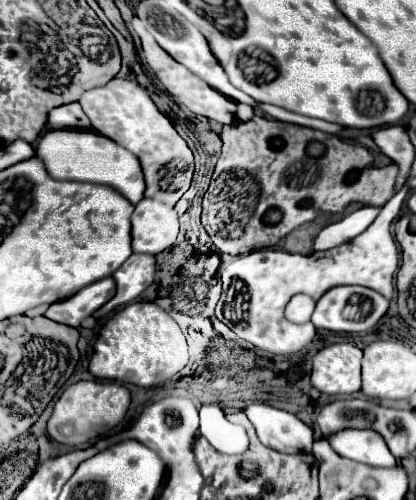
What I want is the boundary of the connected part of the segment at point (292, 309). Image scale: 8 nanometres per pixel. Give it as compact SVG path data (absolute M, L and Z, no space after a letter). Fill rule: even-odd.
M294 295L286 305L286 319L292 323L306 323L310 321L310 315L314 311L316 301L308 295Z

